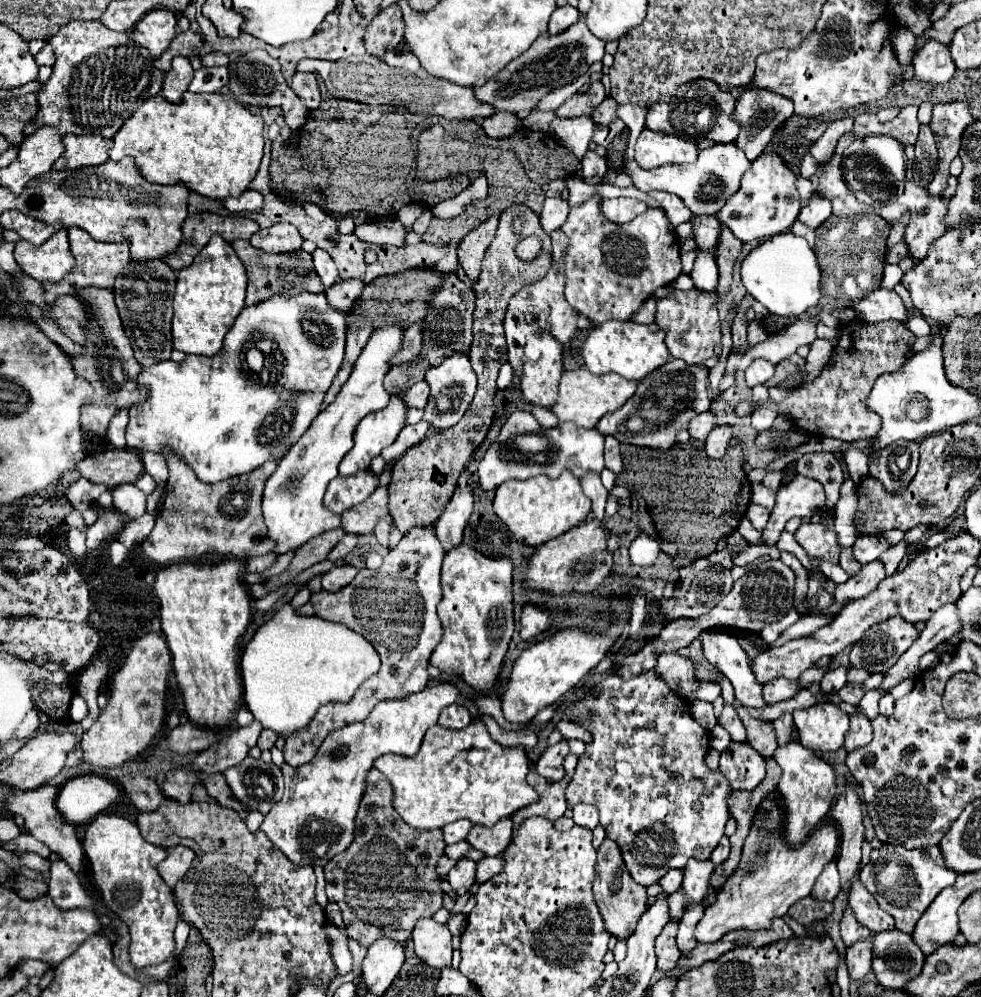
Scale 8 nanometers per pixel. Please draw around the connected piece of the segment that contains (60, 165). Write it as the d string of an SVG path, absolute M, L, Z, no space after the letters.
M66 133L64 145L66 145L66 151L52 167L56 171L68 171L68 169L78 169L78 167L86 167L86 165L106 163L112 139L104 139L100 135Z

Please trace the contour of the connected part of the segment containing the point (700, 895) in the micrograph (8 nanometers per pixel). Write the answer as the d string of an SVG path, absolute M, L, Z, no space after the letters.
M696 859L688 861L684 869L682 887L668 897L670 921L680 921L688 905L700 903L706 897L712 871L714 871L714 865L710 861L696 861Z

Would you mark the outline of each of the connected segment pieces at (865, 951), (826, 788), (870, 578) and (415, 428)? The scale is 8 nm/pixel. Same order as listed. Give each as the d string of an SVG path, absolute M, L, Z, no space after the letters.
M872 937L866 941L858 941L846 953L846 965L850 973L850 981L862 981L872 965Z
M796 739L786 743L784 747L778 747L772 759L776 759L776 763L782 767L778 793L782 791L780 795L786 809L786 841L790 841L790 845L798 845L798 841L804 841L806 833L810 833L810 829L814 829L814 825L818 825L818 821L822 821L822 817L826 817L826 813L830 811L832 799L838 793L836 775L826 761L816 757L812 749L804 749Z
M872 561L868 565L862 565L862 569L860 569L860 573L856 577L852 577L846 583L836 587L834 601L838 601L838 605L844 607L850 601L862 599L868 593L872 593L884 577L886 577L884 575L884 565L880 561Z
M420 421L416 425L408 425L402 429L402 433L396 437L394 445L386 447L380 455L386 459L386 461L394 461L398 457L402 457L406 453L406 449L410 449L412 445L418 445L418 441L422 441L428 433L430 425L426 425L426 421Z

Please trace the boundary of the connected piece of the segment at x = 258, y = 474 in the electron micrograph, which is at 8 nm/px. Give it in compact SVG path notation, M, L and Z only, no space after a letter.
M170 447L160 449L168 463L168 485L162 511L156 517L156 525L150 537L142 543L144 553L156 563L172 563L180 559L196 559L204 553L218 553L236 559L250 559L256 555L266 555L274 549L274 541L266 537L266 525L262 519L262 491L266 479L278 467L278 461L266 461L258 469L242 475L230 477L230 481L220 481L208 485L198 481L194 471L178 457Z

